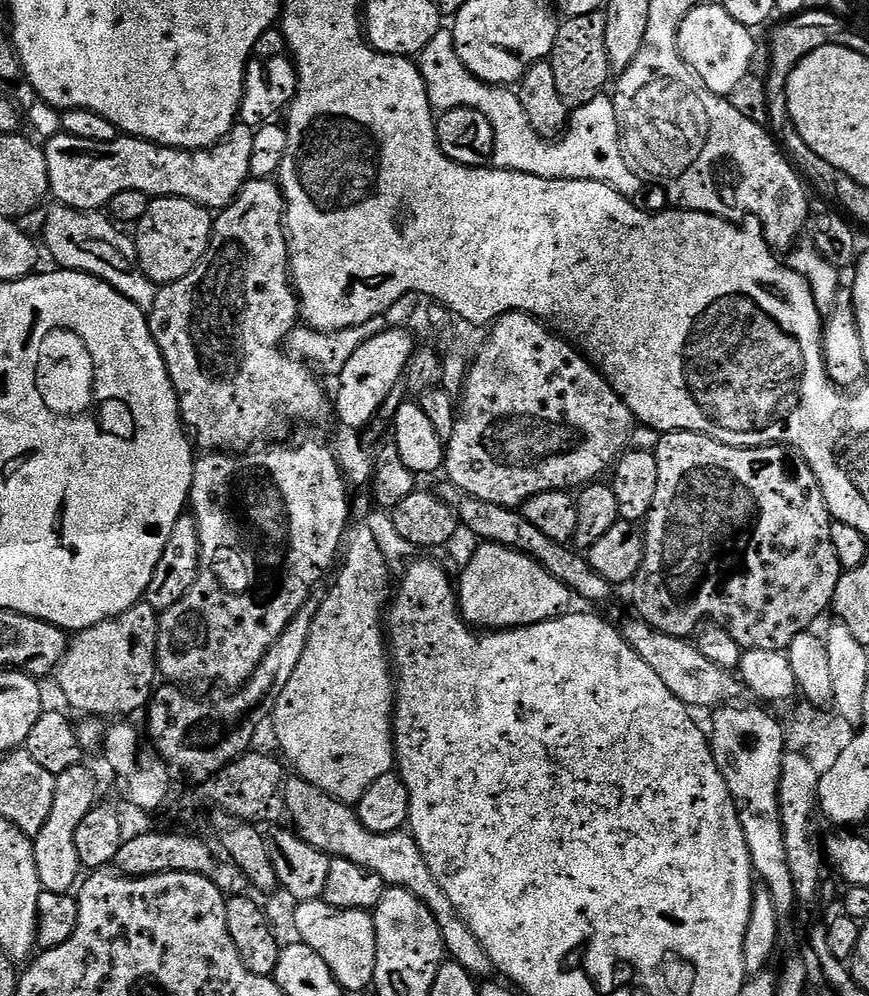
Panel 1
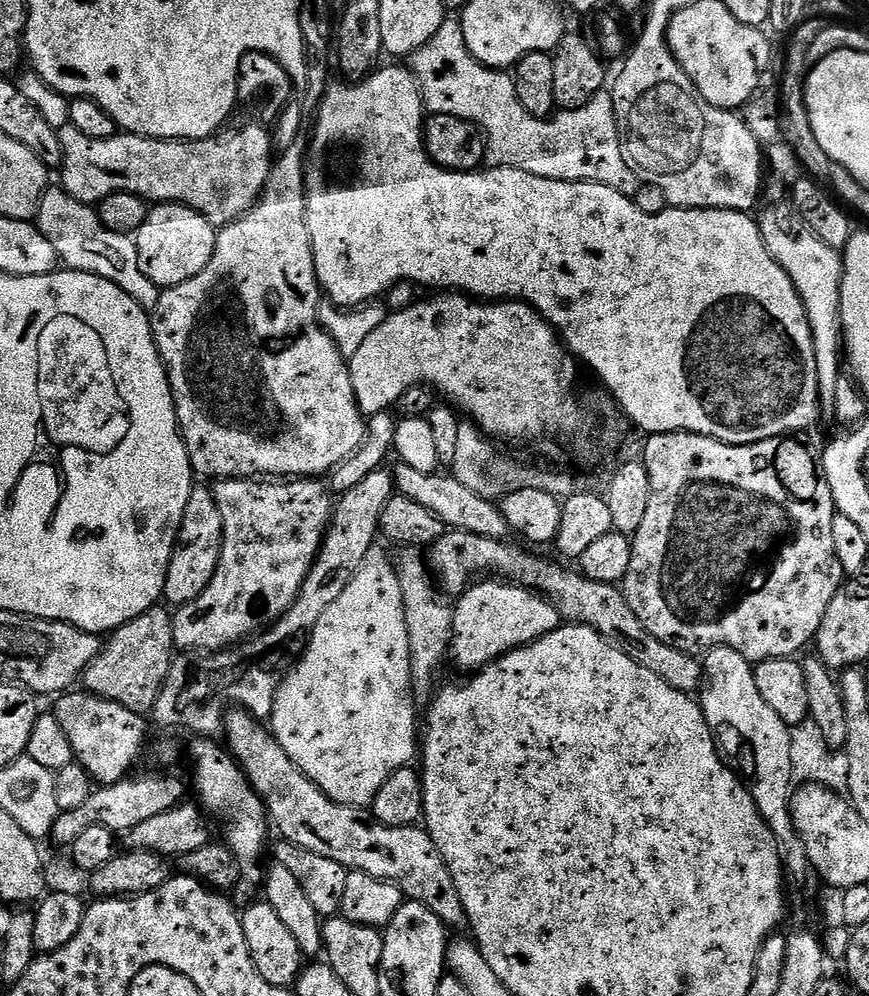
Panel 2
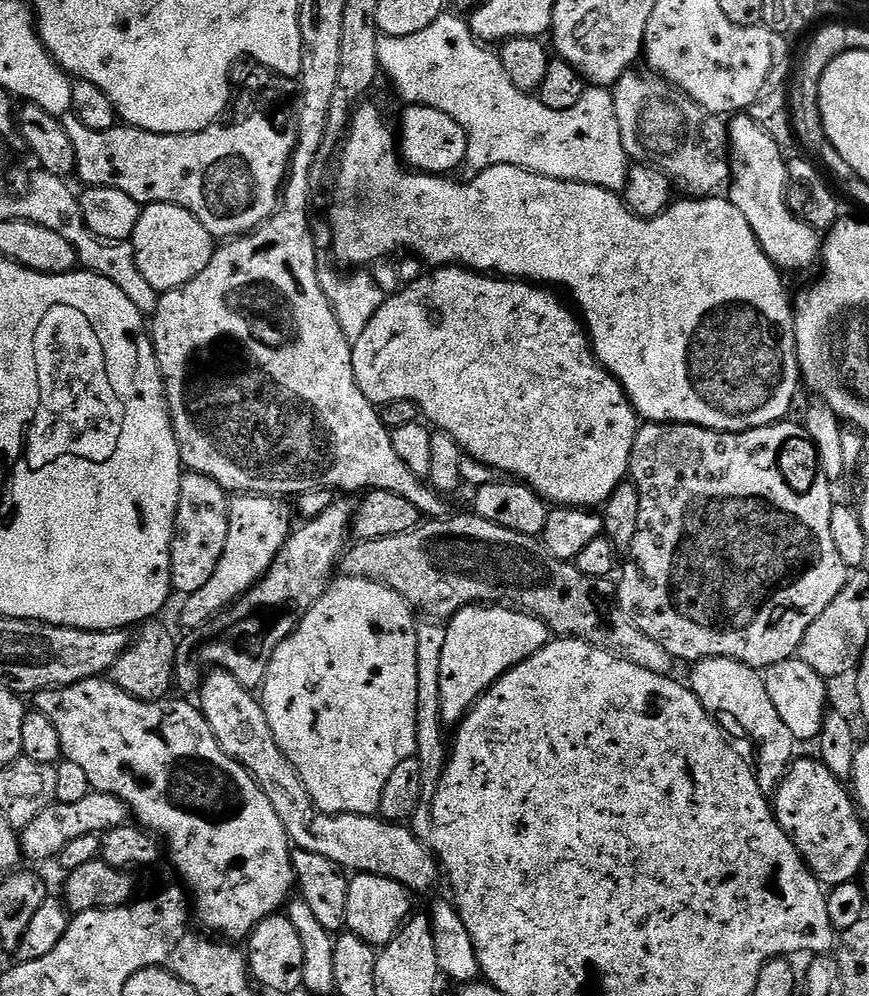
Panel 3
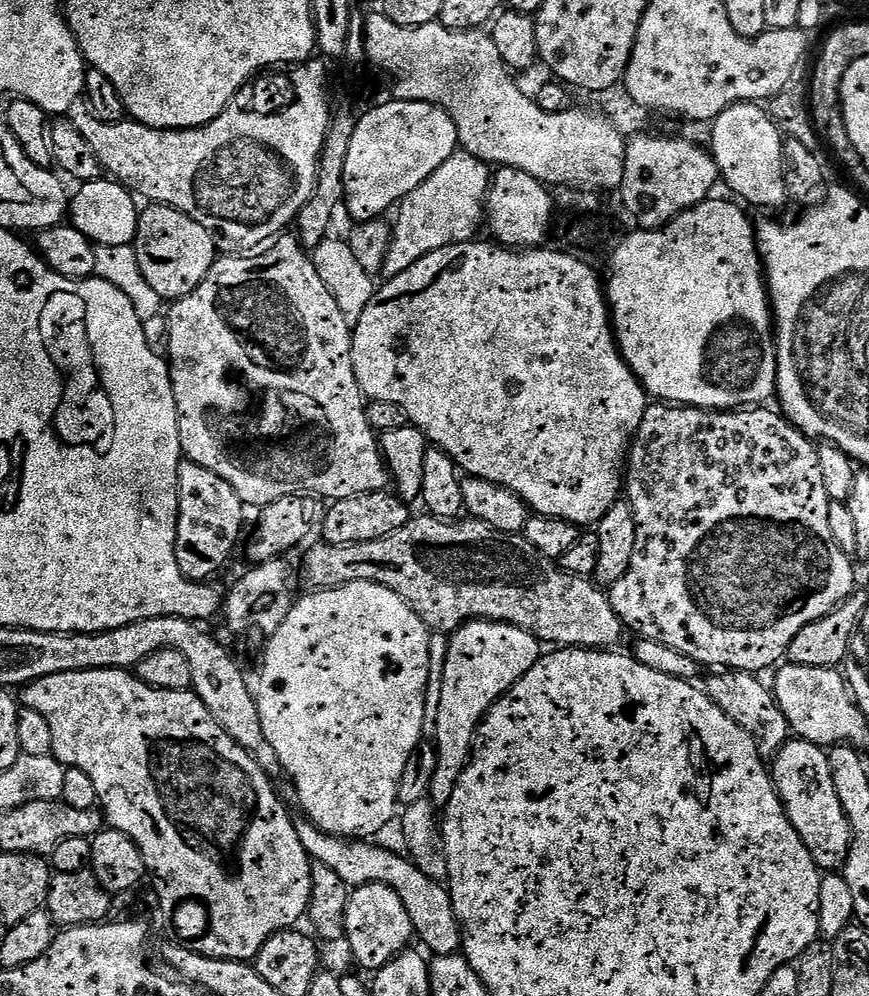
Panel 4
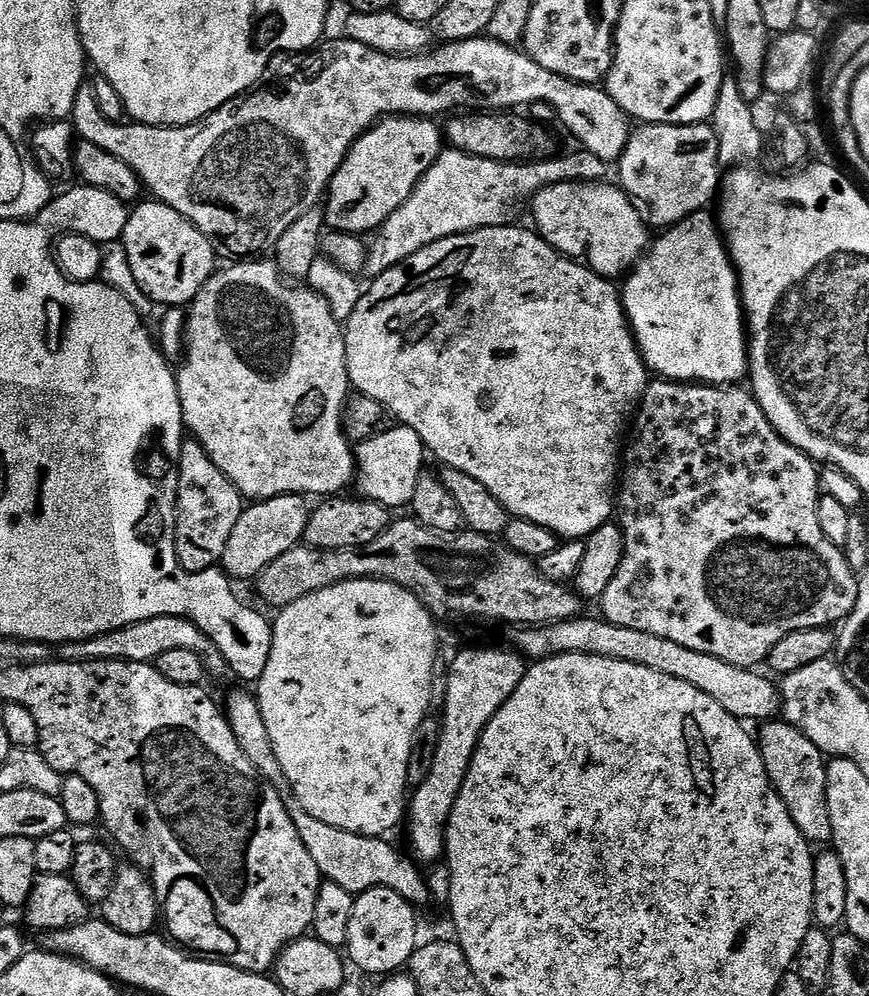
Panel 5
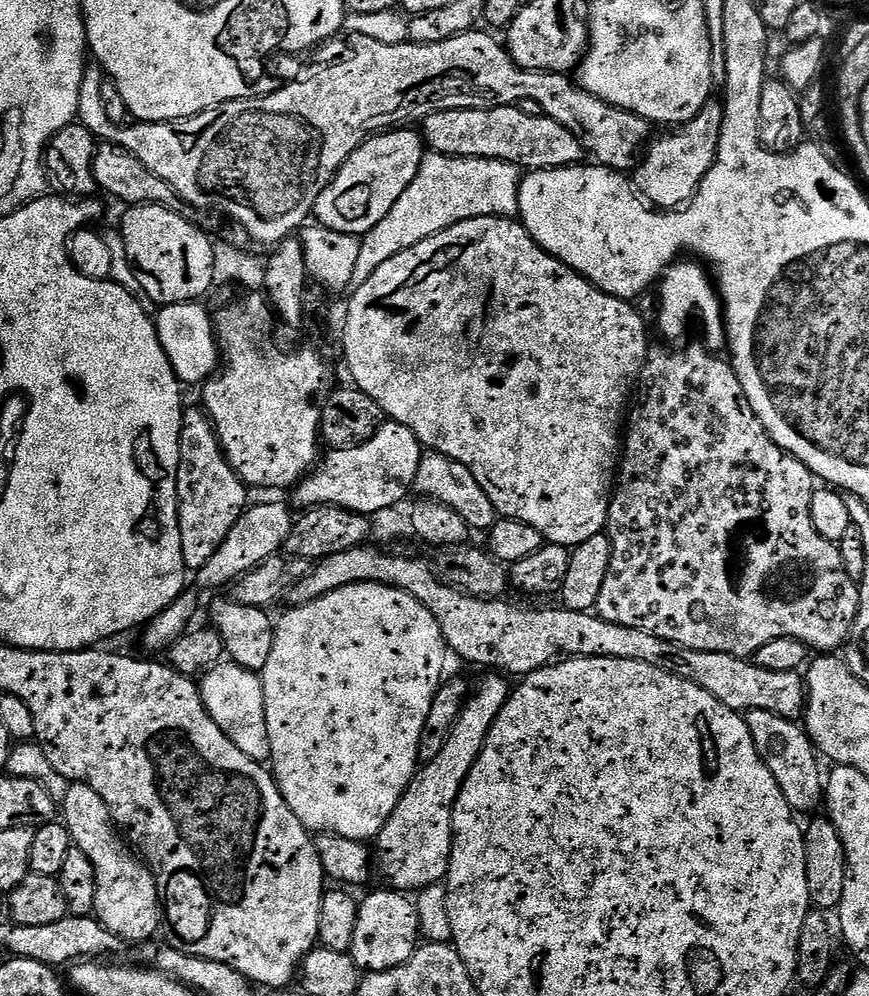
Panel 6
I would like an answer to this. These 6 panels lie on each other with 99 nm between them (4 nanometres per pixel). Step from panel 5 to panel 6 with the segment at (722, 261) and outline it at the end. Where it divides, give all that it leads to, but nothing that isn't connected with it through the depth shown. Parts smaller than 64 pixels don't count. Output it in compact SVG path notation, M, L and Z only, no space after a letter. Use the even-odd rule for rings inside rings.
M677 262L664 273L659 281L660 288L660 332L665 336L665 341L676 342L688 332L688 323L692 320L692 315L697 312L700 320L704 323L703 343L709 349L720 350L726 344L726 325L724 323L724 309L722 301L718 295L718 289L710 275L709 269L703 263L691 262L684 264Z

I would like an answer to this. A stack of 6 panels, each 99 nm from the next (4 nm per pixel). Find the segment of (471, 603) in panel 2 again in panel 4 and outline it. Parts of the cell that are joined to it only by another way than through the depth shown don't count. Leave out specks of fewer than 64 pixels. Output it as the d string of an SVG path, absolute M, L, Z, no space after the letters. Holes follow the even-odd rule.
M473 620L467 624L463 624L458 631L451 633L450 639L448 641L448 653L446 654L446 662L444 663L444 669L442 670L442 698L438 702L438 722L436 723L434 729L434 735L436 735L436 740L434 739L434 747L436 750L436 769L434 770L434 778L432 779L432 791L430 793L430 799L433 804L437 806L446 806L450 802L450 798L456 794L456 787L458 782L462 779L464 775L464 767L470 763L470 757L472 754L472 745L478 736L478 729L482 721L487 717L488 711L495 708L496 701L503 698L505 694L511 692L512 687L520 682L523 676L527 676L530 669L535 668L536 663L542 659L542 649L541 641L537 640L534 634L530 634L526 630L522 630L518 626L513 624L499 624L493 620Z

